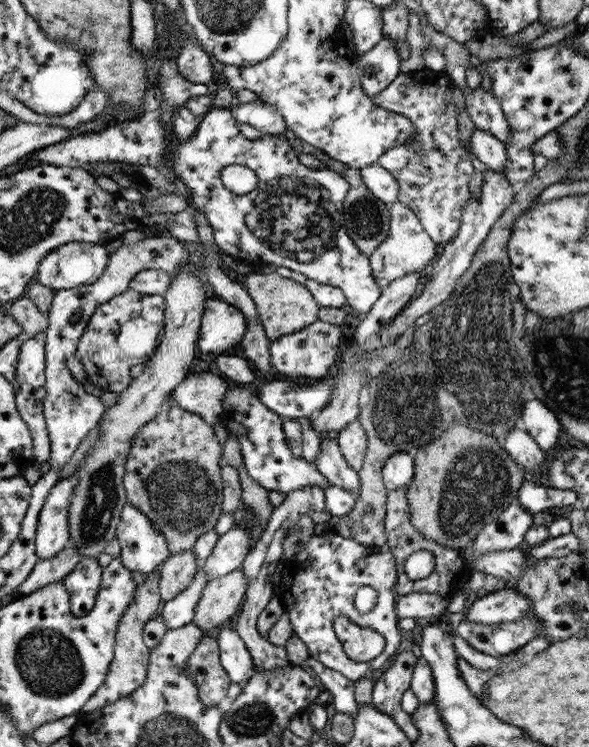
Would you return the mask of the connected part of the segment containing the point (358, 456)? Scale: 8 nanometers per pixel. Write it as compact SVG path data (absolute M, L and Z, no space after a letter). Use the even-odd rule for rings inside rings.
M355 421L347 425L340 433L335 435L335 438L346 463L354 471L360 471L367 452L367 436L360 422Z

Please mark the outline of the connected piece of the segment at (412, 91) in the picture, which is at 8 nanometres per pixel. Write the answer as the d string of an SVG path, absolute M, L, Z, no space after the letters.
M425 68L400 73L372 98L377 107L403 114L412 121L413 141L388 149L376 164L394 175L399 184L398 202L412 210L429 237L440 246L449 243L460 228L464 205L471 197L468 184L474 174L472 161L458 133L458 108L452 93L454 87L455 82L444 71Z

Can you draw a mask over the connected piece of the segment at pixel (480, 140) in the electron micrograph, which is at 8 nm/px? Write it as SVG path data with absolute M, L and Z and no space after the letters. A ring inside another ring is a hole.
M477 128L472 135L470 145L478 160L484 162L490 170L500 172L504 176L508 151L503 142L489 132Z

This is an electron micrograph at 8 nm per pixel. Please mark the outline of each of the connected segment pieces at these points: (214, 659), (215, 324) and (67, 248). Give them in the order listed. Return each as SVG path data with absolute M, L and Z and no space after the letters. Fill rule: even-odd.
M204 633L187 660L187 674L196 680L204 706L217 706L231 686L230 677L219 659L219 644L213 634Z
M207 298L199 334L200 358L211 360L238 346L247 331L247 318L235 306L217 298Z
M70 242L54 249L41 261L36 279L44 286L55 291L62 289L75 289L80 285L89 285L99 280L108 271L107 264L110 253L106 251L105 244L90 242Z

